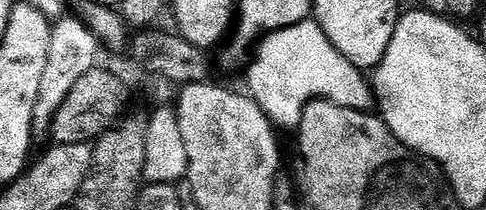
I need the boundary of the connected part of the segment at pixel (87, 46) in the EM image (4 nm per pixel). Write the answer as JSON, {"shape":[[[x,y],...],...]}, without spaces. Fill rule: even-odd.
{"shape":[[[60,17],[55,20],[50,37],[50,53],[46,57],[46,70],[42,72],[42,85],[38,89],[38,101],[34,105],[34,121],[32,130],[37,136],[47,136],[52,130],[54,113],[62,109],[62,101],[66,101],[66,93],[74,89],[74,84],[86,73],[90,73],[97,66],[96,58],[102,52],[102,44],[94,32],[88,28],[83,18],[66,19]]]}

